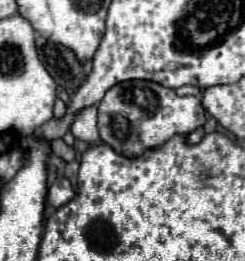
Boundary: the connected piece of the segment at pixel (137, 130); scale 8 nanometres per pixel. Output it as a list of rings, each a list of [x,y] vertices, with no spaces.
[[[127,80],[127,82],[119,82],[113,88],[107,90],[107,94],[103,96],[101,104],[99,104],[99,136],[105,144],[109,144],[111,148],[115,148],[117,152],[121,152],[123,156],[139,156],[141,152],[149,150],[149,148],[157,148],[163,142],[167,142],[171,136],[175,134],[189,134],[195,128],[205,124],[205,108],[201,106],[201,100],[195,96],[177,96],[175,90],[165,88],[157,82],[151,80]]]

